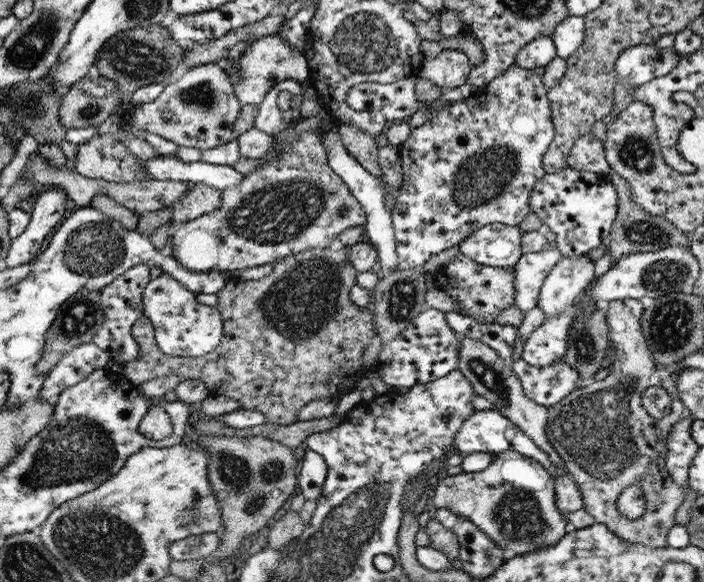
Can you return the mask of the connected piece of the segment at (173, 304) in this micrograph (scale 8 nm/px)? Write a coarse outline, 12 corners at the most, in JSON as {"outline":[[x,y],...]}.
{"outline":[[162,273],[143,292],[157,348],[197,357],[223,338],[216,307]]}

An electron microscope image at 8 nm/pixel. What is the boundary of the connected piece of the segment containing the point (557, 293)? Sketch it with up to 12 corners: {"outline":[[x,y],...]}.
{"outline":[[587,253],[562,257],[537,304],[545,317],[564,313],[596,276]]}

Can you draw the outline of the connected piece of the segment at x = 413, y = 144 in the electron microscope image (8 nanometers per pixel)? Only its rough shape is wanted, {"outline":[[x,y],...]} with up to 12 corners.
{"outline":[[511,65],[428,105],[389,211],[412,269],[520,224],[555,138]]}

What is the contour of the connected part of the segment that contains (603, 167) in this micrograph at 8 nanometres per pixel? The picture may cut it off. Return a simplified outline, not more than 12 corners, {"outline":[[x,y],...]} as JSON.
{"outline":[[592,132],[578,138],[568,167],[609,173],[604,142]]}

